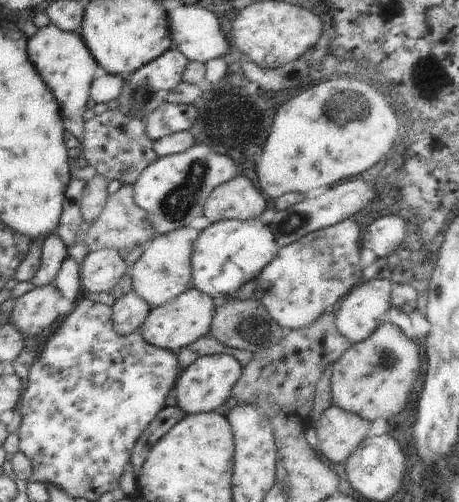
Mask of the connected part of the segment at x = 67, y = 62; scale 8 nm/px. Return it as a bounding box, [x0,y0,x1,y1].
[26,23,98,141]

